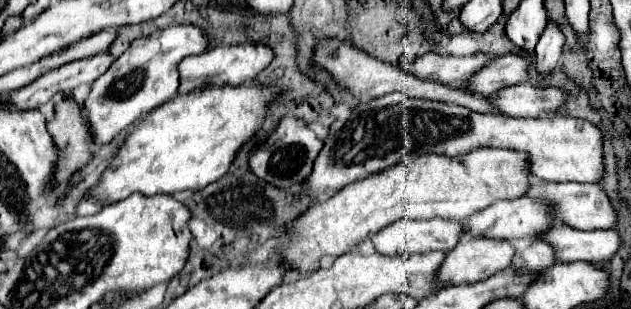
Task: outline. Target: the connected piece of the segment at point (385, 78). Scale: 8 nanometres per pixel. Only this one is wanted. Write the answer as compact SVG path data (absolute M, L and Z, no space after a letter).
M336 39L322 41L318 45L314 61L316 61L316 65L330 71L334 75L334 79L340 85L344 85L348 91L352 91L360 101L370 101L370 99L376 99L376 97L382 97L382 95L398 91L398 93L404 93L404 95L416 97L416 99L456 103L456 105L470 107L472 111L480 111L480 113L494 113L496 111L496 107L492 107L492 103L488 103L488 99L478 97L478 95L468 95L468 91L464 91L464 87L448 87L444 83L432 83L432 81L416 79L416 75L412 75L408 71L400 71L400 67L396 67L396 63L384 63L380 59L370 57L362 49L348 47L348 45L340 43L340 41L336 41Z

